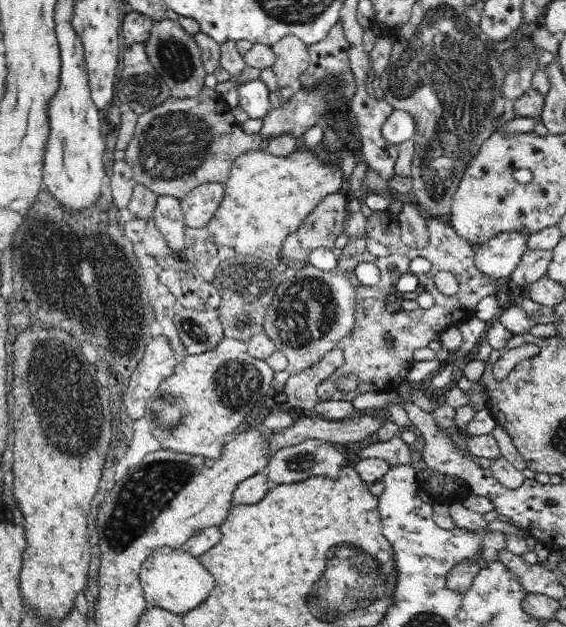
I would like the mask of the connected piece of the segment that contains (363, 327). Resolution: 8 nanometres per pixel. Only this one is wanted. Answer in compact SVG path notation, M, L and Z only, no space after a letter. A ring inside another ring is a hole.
M372 210L372 216L366 219L365 231L368 237L350 238L348 245L339 253L339 260L336 271L346 277L352 287L355 288L355 326L340 340L338 346L344 351L345 364L336 368L333 377L328 377L317 388L317 395L320 401L343 400L352 402L356 396L372 392L390 392L396 390L406 381L407 372L410 371L414 361L414 352L420 352L420 348L426 348L432 340L439 340L441 332L449 327L458 327L464 322L474 317L474 312L478 308L478 302L490 294L496 295L502 283L476 267L475 252L479 244L465 240L456 232L456 227L452 225L448 218L428 217L426 219L427 231L429 232L428 246L422 249L413 250L408 247L399 235L392 234L390 229L392 220L388 212ZM377 240L379 244L384 244L383 249L377 255L370 254L367 248L368 242ZM413 258L427 258L432 263L431 270L426 274L418 274L417 280L432 294L435 302L428 309L418 308L414 312L404 309L397 309L390 312L387 310L387 303L390 300L389 293L402 274L414 274L409 268ZM360 262L374 262L380 270L380 280L375 287L366 287L358 281L354 274L354 267ZM388 264L394 264L397 272L392 275L388 272ZM438 271L450 271L456 275L459 282L459 290L452 296L442 294L434 284L434 275ZM341 373L354 373L361 378L360 387L354 392L338 392L335 389L334 377Z

